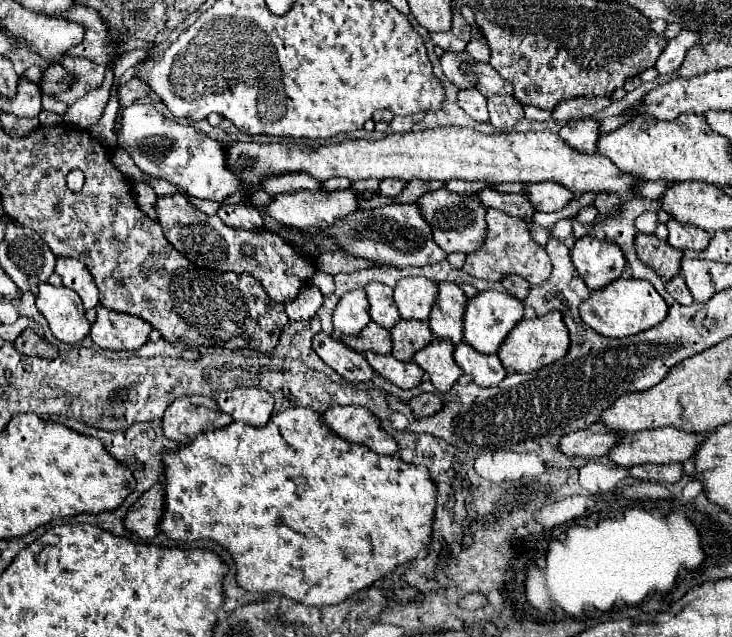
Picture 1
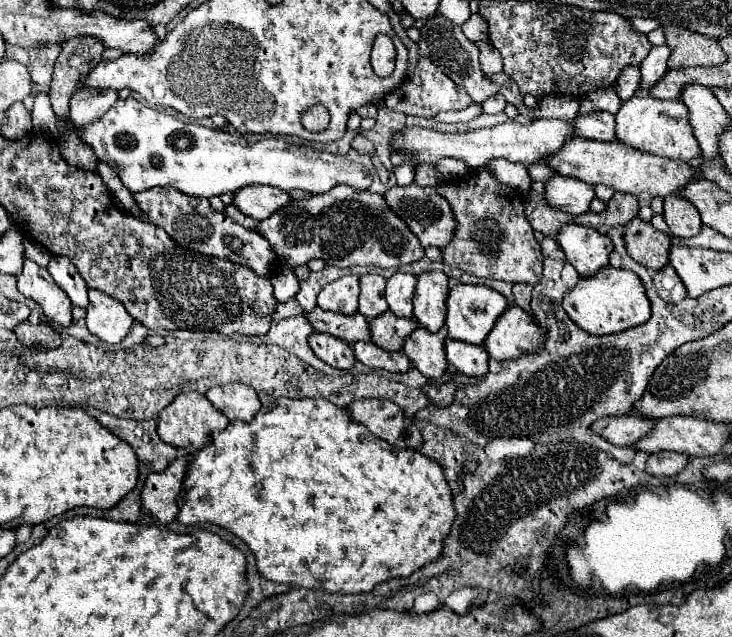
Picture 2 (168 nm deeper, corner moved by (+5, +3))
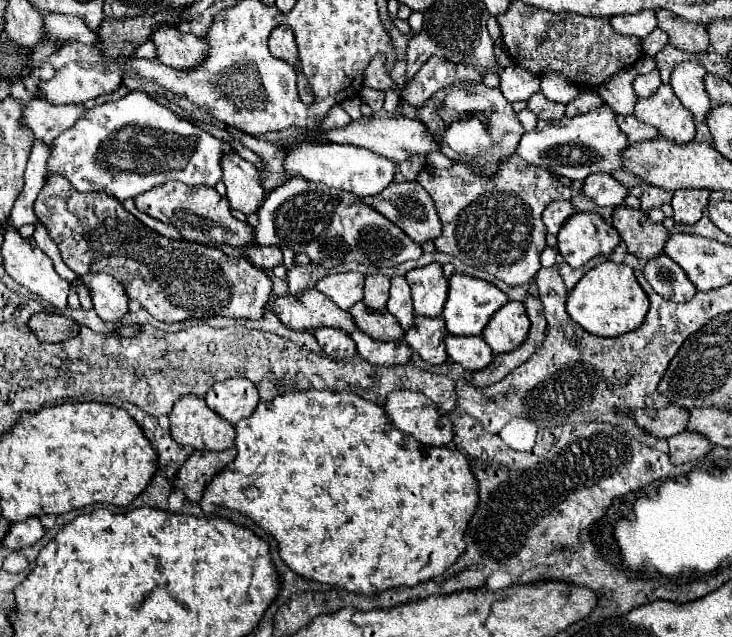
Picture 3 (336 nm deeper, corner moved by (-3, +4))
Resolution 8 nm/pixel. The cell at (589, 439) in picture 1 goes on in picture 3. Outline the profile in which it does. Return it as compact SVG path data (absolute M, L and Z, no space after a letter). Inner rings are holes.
M668 406L664 410L640 410L634 408L630 412L630 418L636 422L636 426L644 428L650 436L656 438L670 438L680 432L684 432L688 422L688 410Z

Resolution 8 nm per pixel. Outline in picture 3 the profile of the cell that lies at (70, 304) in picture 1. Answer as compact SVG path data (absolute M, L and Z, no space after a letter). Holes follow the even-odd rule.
M8 228L4 234L4 244L2 244L2 256L4 256L4 268L6 272L24 288L28 288L30 292L42 296L42 300L46 300L48 304L52 304L54 308L68 308L68 294L70 294L70 282L66 282L62 276L56 274L52 260L36 246L36 242L32 238L22 238L18 234L18 230Z

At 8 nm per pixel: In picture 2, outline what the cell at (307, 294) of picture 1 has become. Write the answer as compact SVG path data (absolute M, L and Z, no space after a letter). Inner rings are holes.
M280 265L272 275L270 275L272 287L274 287L274 297L278 301L288 301L292 297L296 297L298 293L298 279L294 275L292 269L288 269L288 265Z

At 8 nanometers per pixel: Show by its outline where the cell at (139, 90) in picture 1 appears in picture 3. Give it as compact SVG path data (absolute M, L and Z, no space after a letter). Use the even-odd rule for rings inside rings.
M32 98L24 106L24 122L38 140L50 144L60 132L70 130L86 112L84 104L52 104L44 98Z

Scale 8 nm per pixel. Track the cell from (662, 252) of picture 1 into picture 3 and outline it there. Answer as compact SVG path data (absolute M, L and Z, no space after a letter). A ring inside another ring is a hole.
M618 206L614 210L612 226L620 232L628 252L640 262L660 256L664 252L664 242L670 238L670 232L662 224L654 224L644 212L628 206Z

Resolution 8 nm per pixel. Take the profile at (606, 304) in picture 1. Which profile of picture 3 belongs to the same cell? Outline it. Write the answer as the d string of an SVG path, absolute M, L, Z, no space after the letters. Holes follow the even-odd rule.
M606 260L596 268L588 270L566 298L566 312L570 314L570 318L578 322L586 332L604 338L636 330L644 322L648 308L648 296L642 292L634 270L626 264L616 264L612 260Z

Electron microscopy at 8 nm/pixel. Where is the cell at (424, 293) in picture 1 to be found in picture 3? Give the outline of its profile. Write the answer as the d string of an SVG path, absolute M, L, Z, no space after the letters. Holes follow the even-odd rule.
M394 276L392 278L392 288L390 288L390 300L386 306L400 322L400 326L406 330L414 322L414 308L412 308L412 294L410 286L404 276Z

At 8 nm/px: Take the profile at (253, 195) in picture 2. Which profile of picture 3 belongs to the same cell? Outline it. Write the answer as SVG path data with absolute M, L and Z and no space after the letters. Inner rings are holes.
M228 156L224 160L222 182L226 184L230 206L244 214L256 214L268 196L260 172L240 156Z

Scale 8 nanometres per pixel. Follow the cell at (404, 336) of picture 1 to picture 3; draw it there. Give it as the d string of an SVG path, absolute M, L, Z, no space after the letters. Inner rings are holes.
M358 302L352 306L352 316L356 316L356 324L362 332L366 332L370 338L376 338L380 342L398 342L404 338L404 330L398 324L394 316L386 308L372 310L366 304Z

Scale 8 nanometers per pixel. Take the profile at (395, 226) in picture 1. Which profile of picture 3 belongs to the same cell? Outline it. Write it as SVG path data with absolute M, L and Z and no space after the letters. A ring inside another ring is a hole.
M288 180L272 190L258 212L260 224L254 228L256 242L262 246L286 246L296 254L306 254L314 264L334 268L342 262L360 262L366 266L394 266L406 260L418 260L424 252L410 236L380 212L364 204L352 192L340 192L308 180Z

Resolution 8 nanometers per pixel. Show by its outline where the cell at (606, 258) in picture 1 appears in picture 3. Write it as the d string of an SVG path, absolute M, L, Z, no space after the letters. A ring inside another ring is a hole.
M576 212L558 232L558 252L574 270L582 268L592 258L608 258L618 244L620 234L598 214Z

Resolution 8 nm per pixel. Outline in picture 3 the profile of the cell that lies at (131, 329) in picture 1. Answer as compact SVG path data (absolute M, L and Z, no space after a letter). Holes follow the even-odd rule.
M100 272L92 276L82 276L82 282L90 288L94 310L104 322L116 324L130 312L128 296L116 278Z

